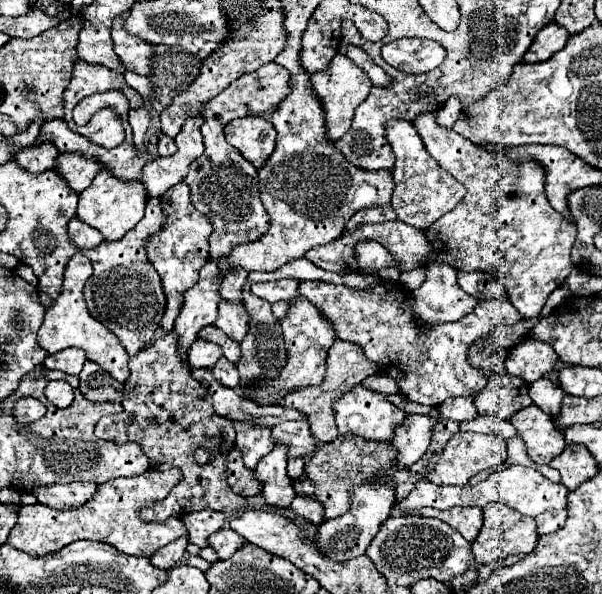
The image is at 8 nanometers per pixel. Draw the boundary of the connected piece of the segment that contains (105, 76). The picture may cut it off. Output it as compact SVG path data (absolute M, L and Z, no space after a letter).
M77 59L75 61L75 67L73 67L73 77L71 77L71 83L69 87L65 89L65 97L63 97L63 107L65 107L65 115L63 119L67 121L69 129L71 131L77 131L77 133L85 133L83 129L79 129L71 117L71 111L73 107L87 95L91 93L97 93L97 91L107 91L107 89L121 89L125 93L125 97L129 99L131 103L131 109L139 109L143 107L143 99L141 95L137 95L137 91L133 91L121 73L117 71L109 71L107 67L103 65L91 65L91 63L85 63L83 59Z

